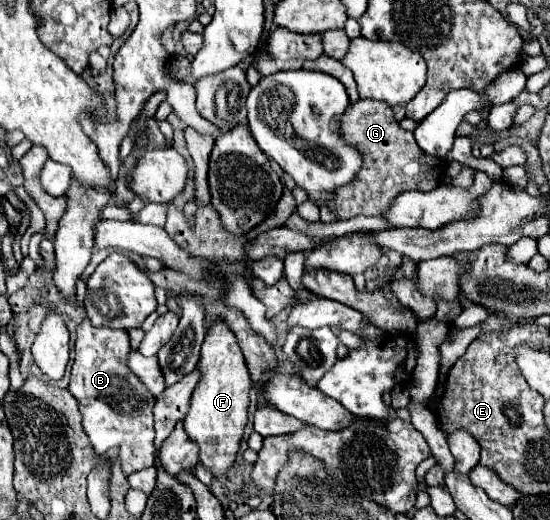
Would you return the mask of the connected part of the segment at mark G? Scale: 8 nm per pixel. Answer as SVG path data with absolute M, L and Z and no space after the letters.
M359 100L351 104L341 118L341 134L363 154L363 168L351 184L341 186L335 194L335 206L331 208L337 210L339 220L349 220L359 214L379 216L393 204L397 194L407 190L427 192L441 184L443 174L439 166L435 168L427 162L427 154L421 152L413 134L397 124L389 104L377 100Z

